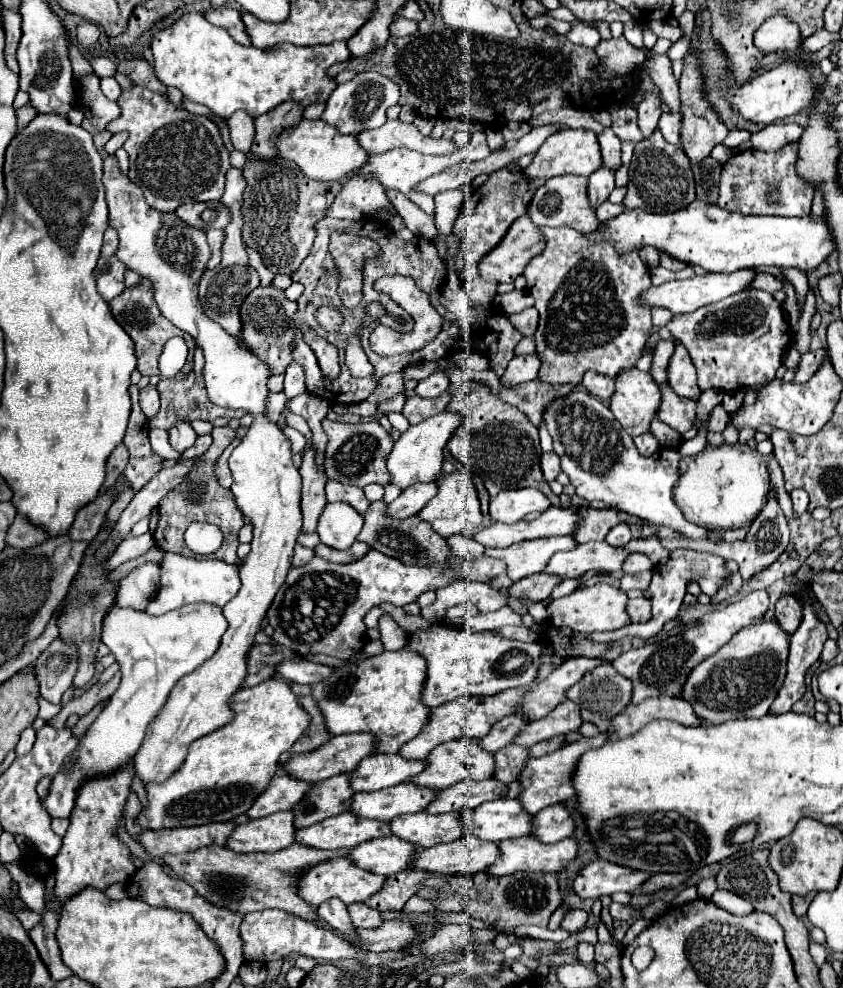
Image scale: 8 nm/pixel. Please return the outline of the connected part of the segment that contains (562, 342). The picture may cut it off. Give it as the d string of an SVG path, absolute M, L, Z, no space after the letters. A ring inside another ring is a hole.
M543 227L541 231L547 237L547 247L529 263L523 273L527 279L527 291L535 299L535 309L539 311L539 329L535 333L537 355L541 359L539 379L547 383L571 381L577 385L583 373L589 369L615 379L621 369L635 367L653 331L651 313L637 307L637 295L651 285L649 269L639 259L637 251L631 251L629 255L617 255L609 243L593 245L583 233L575 233L569 227Z

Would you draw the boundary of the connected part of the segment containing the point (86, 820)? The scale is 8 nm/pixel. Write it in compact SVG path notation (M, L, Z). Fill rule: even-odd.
M127 767L113 773L113 777L91 779L81 787L71 813L71 825L63 837L63 847L55 857L55 897L59 903L65 903L85 887L105 891L109 885L125 881L135 871L127 845L115 835L129 795L131 777L133 767Z

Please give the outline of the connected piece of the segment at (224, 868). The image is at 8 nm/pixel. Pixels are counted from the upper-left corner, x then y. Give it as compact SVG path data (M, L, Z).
M297 843L275 853L249 853L249 855L237 855L221 845L209 845L185 855L165 855L163 861L171 867L171 871L177 877L185 879L199 895L203 895L217 907L229 907L239 913L251 913L261 909L283 909L309 921L321 921L319 915L315 915L315 911L305 901L301 901L299 895L295 895L297 875L299 871L311 867L313 863L345 855L347 849L313 851L311 847L301 847Z

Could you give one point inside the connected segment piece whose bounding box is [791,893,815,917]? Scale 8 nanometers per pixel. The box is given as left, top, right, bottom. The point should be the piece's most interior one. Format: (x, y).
(800, 904)

